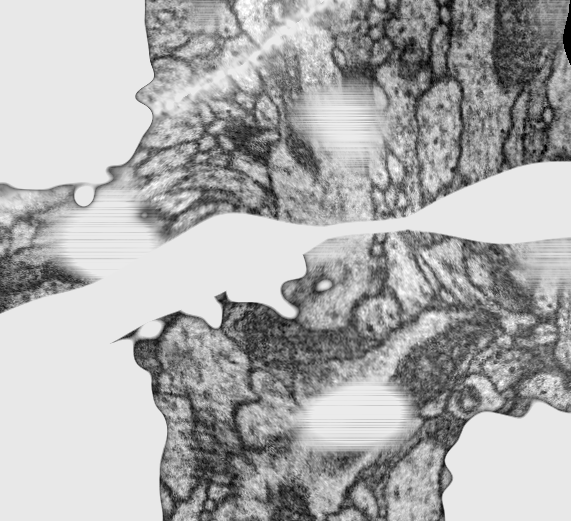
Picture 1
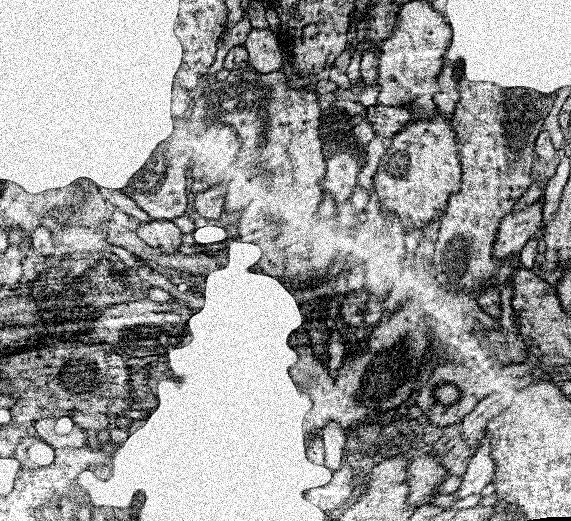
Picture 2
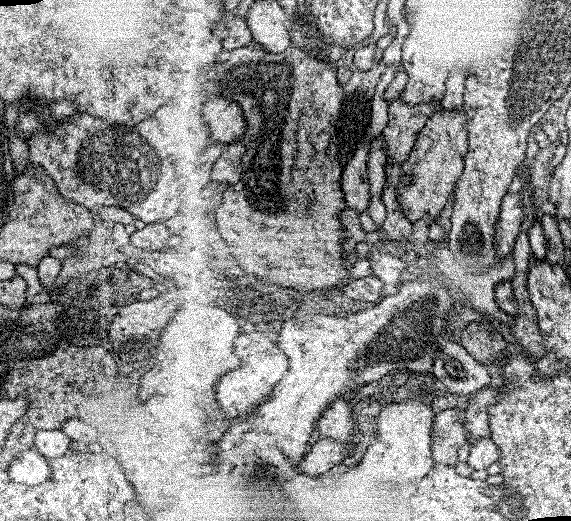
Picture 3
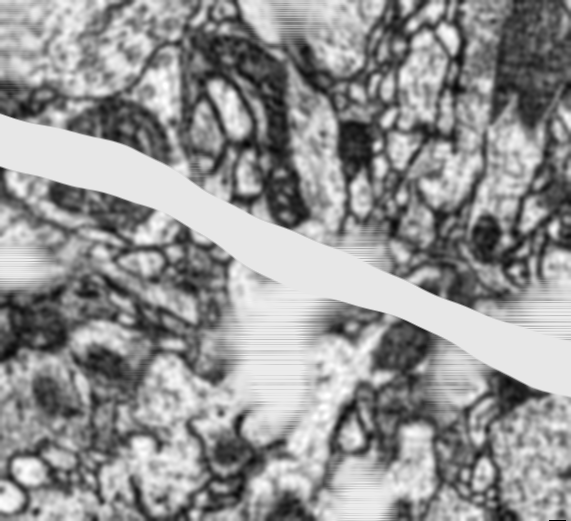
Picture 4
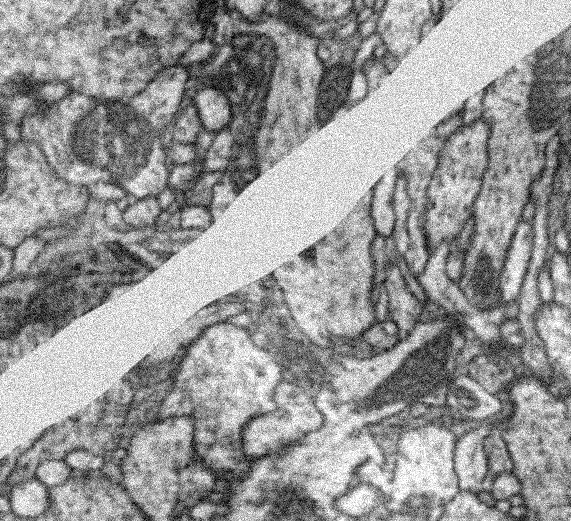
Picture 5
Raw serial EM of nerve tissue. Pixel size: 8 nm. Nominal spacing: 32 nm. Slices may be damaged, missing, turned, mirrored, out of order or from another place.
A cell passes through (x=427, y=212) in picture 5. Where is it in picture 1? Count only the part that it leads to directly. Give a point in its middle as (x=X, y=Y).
(x=439, y=121)

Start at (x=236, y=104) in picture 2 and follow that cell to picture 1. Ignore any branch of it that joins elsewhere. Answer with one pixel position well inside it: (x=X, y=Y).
(x=325, y=195)

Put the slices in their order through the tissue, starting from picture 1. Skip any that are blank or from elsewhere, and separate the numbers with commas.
1, 5, 3, 4, 2

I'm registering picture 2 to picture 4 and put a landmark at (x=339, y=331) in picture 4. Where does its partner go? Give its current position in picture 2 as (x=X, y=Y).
(x=322, y=353)

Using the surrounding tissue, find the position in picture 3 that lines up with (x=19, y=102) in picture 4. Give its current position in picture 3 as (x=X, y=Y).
(x=39, y=115)

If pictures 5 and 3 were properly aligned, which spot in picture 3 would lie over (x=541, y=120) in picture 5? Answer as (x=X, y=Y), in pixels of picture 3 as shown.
(x=522, y=108)

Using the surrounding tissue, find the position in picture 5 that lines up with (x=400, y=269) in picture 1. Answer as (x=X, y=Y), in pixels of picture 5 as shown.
(x=398, y=300)

